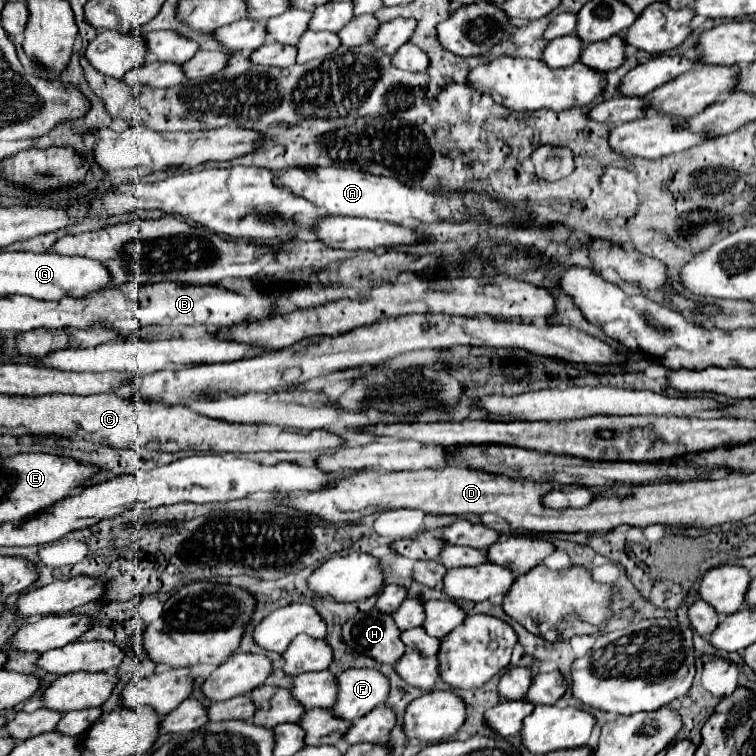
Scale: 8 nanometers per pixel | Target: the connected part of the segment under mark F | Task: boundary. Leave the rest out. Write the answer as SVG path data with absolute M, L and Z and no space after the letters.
M352 668L338 676L338 704L334 706L334 714L344 720L358 720L376 706L384 704L390 690L390 680L376 668Z

